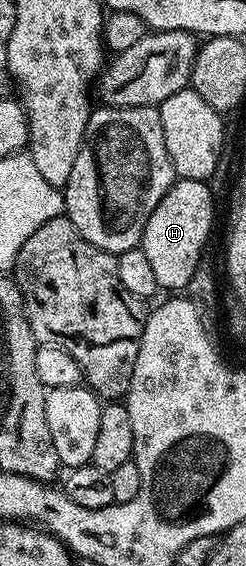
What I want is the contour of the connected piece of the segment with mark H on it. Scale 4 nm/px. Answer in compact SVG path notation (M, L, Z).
M176 179L165 198L157 202L153 214L149 214L149 222L145 222L141 247L145 258L149 258L160 289L186 289L189 278L193 278L193 270L197 270L205 258L203 247L215 224L215 196L211 186L201 180Z

